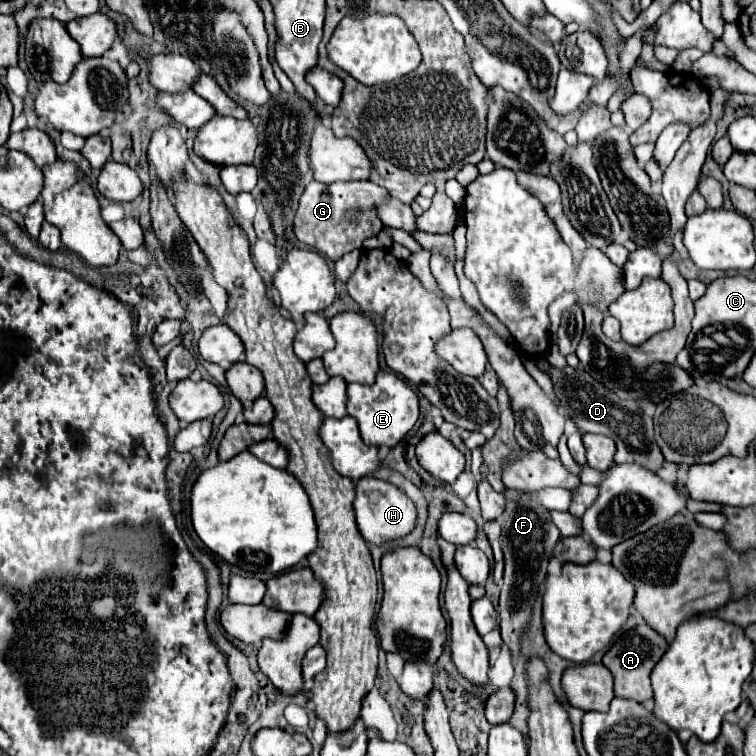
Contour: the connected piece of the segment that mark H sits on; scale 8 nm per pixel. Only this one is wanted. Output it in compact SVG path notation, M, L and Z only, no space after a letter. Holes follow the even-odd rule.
M364 476L356 482L356 500L354 500L354 512L356 512L356 524L360 534L364 536L366 542L370 544L384 544L388 540L396 540L406 536L416 522L416 508L412 504L412 500L394 484L378 480L374 476ZM368 492L380 492L380 498L376 502L370 500Z

